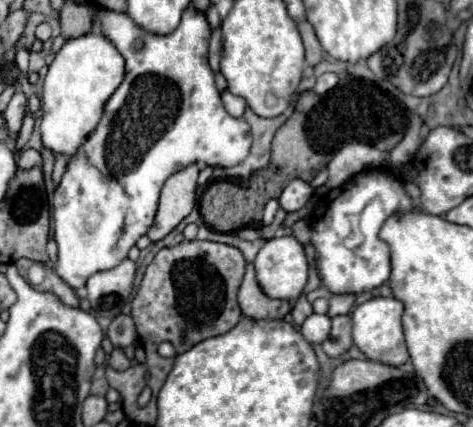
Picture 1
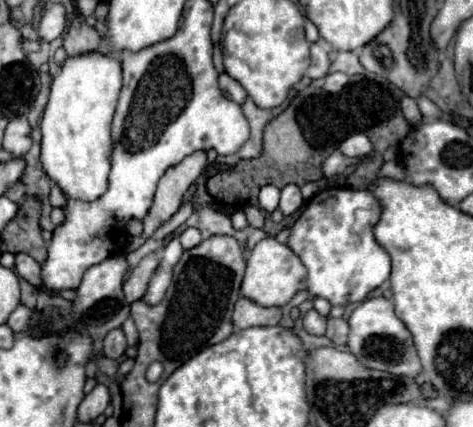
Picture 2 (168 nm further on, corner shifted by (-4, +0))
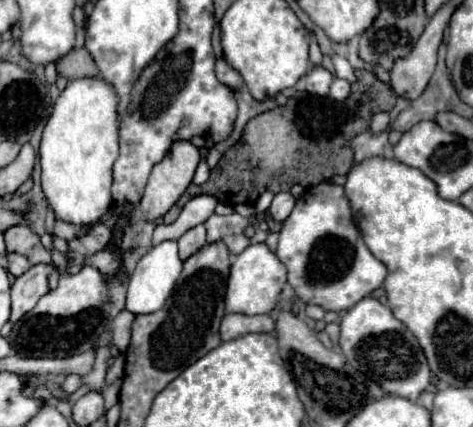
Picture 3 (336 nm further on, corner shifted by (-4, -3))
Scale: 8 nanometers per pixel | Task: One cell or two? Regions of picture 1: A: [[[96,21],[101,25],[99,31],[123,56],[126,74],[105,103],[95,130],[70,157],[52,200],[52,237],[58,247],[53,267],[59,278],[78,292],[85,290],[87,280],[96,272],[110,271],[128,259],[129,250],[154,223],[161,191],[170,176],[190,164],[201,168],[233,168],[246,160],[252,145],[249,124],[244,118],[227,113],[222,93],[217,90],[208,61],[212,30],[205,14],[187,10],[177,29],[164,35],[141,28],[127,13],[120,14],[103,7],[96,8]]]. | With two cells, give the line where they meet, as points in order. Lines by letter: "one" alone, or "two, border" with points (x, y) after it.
A: one

